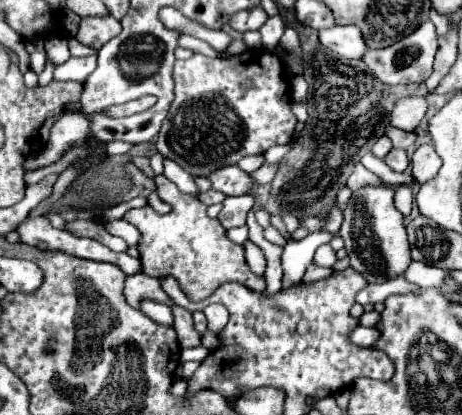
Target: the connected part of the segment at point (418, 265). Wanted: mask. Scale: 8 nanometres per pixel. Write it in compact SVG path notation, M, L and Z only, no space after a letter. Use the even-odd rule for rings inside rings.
M411 262L403 274L409 282L417 284L417 286L441 286L445 272L439 268L429 268L423 262Z

